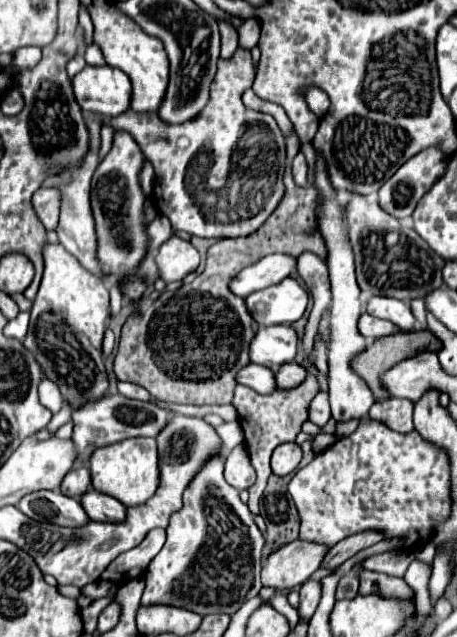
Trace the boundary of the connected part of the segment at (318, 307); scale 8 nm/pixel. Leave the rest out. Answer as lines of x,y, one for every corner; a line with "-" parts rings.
306,252
304,256
298,258
298,274
306,282
310,294
312,294
312,300
314,300
314,306
312,306
312,312
308,316
304,336
302,336
304,354
310,354
312,344
314,344
314,336
318,332
320,318
330,308
330,300
332,300
330,278
328,278
328,266
312,252

